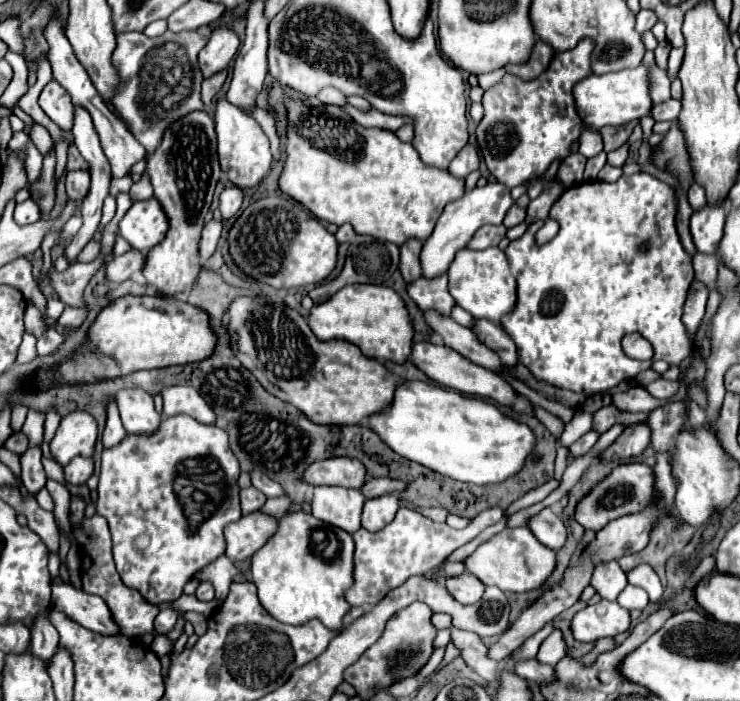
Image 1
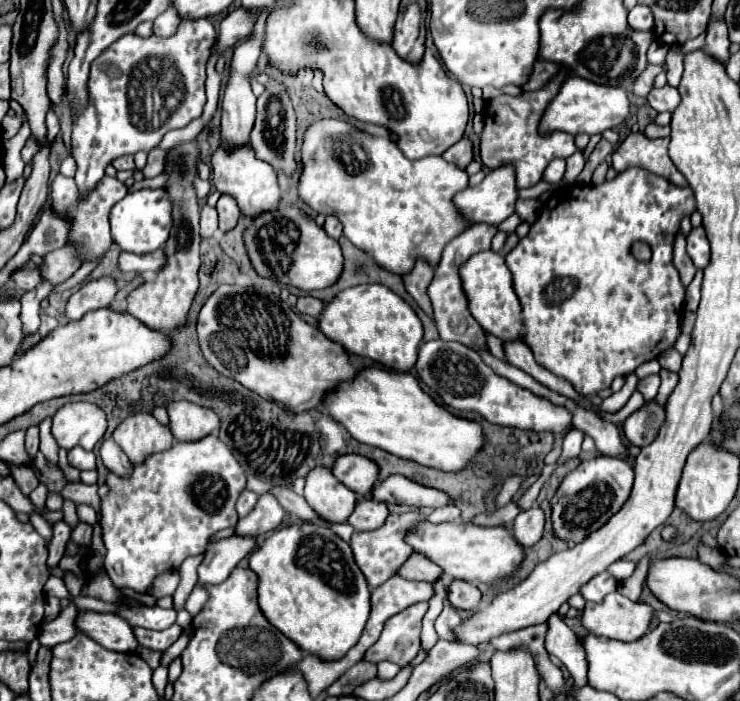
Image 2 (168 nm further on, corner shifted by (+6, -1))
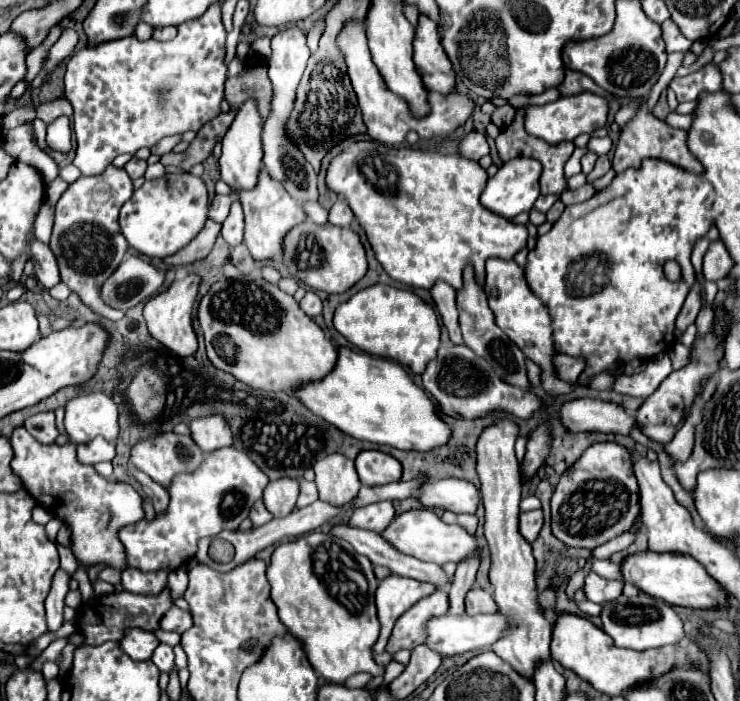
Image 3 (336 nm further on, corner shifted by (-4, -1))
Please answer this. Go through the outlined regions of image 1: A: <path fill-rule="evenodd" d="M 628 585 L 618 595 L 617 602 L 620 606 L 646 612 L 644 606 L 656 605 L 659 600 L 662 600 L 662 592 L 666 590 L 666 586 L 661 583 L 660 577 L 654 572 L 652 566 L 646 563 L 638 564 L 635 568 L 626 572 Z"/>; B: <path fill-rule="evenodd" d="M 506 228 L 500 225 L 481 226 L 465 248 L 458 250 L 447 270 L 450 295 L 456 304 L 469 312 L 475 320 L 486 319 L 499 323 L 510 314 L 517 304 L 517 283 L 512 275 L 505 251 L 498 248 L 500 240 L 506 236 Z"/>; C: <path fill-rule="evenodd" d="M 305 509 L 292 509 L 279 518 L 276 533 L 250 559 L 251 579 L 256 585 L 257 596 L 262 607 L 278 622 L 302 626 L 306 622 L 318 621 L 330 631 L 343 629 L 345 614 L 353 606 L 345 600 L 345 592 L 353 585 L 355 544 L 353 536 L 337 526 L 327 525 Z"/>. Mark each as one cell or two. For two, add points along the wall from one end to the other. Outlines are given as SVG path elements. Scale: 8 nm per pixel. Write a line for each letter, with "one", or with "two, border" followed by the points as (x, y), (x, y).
A: two, border (629, 584), (641, 587), (647, 594), (650, 604)
B: two, border (496, 247), (491, 246), (483, 249), (465, 248)
C: one

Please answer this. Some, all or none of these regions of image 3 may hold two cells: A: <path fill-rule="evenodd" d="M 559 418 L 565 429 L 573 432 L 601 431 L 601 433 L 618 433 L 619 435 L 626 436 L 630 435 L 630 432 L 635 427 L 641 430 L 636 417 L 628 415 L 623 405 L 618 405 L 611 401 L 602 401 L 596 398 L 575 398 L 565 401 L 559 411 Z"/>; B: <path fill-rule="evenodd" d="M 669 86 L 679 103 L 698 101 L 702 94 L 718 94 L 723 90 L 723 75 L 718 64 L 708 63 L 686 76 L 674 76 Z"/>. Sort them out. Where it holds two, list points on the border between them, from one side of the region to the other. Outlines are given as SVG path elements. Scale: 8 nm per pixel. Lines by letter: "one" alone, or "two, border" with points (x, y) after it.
A: one
B: one

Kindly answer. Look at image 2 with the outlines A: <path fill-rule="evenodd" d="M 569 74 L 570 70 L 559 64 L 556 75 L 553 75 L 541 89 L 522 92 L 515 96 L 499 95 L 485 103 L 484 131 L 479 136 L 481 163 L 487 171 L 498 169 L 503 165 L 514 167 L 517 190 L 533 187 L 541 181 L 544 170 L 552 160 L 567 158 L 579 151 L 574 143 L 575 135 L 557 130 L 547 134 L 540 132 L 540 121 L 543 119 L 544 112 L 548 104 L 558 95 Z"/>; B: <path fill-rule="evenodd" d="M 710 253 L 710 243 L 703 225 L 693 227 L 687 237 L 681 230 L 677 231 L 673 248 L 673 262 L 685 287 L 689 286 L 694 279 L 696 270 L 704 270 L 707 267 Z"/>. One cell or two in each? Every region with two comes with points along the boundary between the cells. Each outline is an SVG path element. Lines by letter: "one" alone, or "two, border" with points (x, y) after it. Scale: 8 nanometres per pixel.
A: one
B: two, border (686, 237), (687, 255), (697, 269)

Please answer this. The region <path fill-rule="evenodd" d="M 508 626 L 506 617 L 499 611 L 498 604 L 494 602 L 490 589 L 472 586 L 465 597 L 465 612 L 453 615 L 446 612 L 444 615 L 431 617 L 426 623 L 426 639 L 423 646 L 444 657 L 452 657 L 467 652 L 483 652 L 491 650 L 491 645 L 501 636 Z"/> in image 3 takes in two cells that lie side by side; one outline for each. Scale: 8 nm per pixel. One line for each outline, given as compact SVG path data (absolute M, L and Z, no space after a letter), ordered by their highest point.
M472 586L465 597L466 615L477 616L480 614L494 614L499 611L498 604L494 602L490 589Z
M500 611L494 614L480 614L477 616L466 615L466 612L460 615L453 615L446 612L444 615L431 617L426 623L426 639L423 646L435 652L435 654L444 657L452 657L467 652L483 652L491 650L491 645L501 636L508 626L506 617Z

